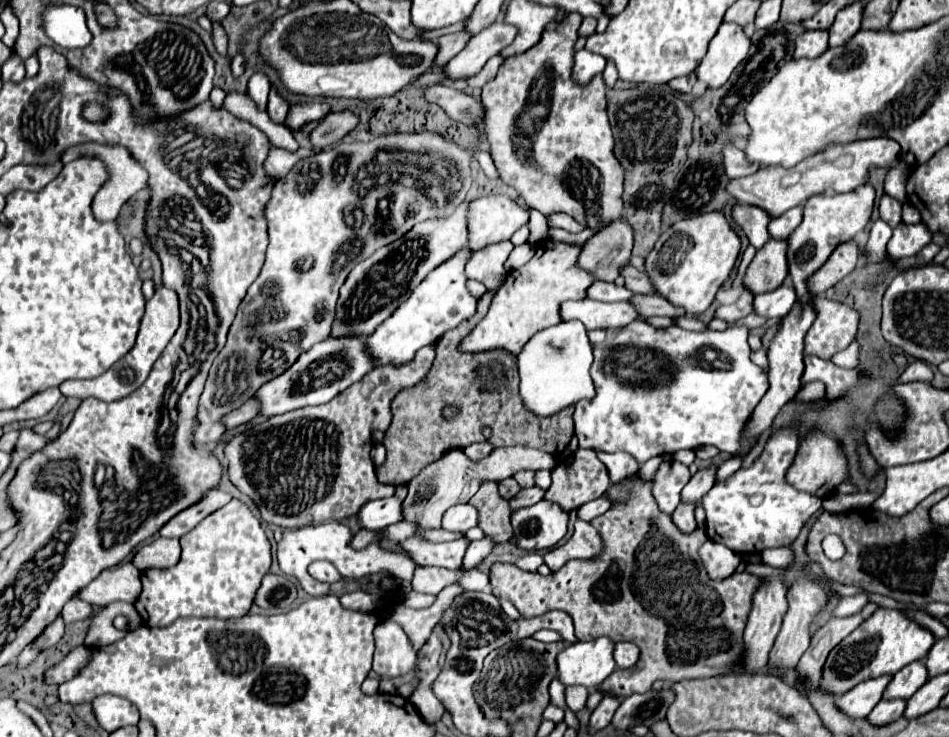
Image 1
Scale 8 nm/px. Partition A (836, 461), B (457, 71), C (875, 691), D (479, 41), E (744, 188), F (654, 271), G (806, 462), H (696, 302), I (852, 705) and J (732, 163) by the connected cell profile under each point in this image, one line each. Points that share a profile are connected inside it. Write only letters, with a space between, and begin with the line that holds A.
A G
B D
C I
E
F H
J

